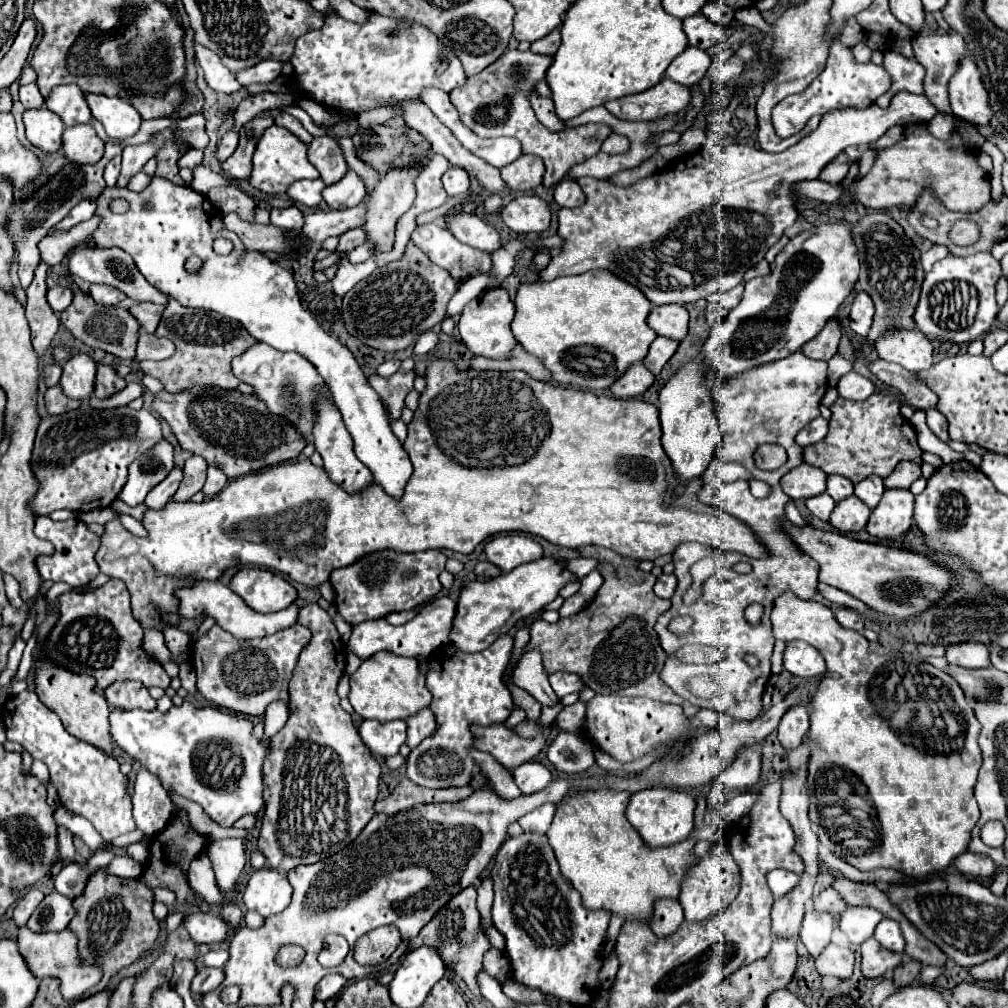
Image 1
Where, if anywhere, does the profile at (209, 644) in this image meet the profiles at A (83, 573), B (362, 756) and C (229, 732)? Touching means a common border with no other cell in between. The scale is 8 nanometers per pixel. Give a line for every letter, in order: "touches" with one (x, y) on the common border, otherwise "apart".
A: apart
B: touches (298, 657)
C: touches (230, 709)

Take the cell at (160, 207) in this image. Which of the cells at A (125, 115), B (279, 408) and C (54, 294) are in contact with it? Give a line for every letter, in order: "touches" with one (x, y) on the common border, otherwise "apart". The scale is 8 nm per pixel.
A: apart
B: touches (298, 353)
C: apart

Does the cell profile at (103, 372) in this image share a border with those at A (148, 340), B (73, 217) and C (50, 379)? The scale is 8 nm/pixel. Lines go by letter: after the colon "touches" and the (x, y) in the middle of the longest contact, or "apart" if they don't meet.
A: apart
B: apart
C: apart

